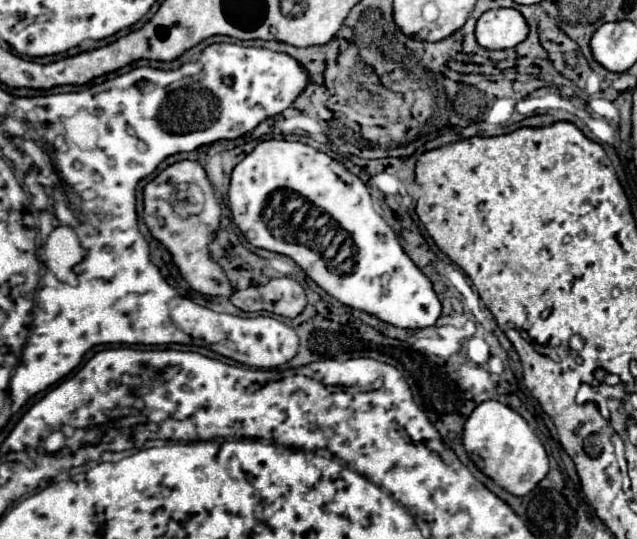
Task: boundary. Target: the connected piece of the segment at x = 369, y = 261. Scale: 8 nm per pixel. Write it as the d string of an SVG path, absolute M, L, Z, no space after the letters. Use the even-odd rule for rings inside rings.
M259 142L255 150L247 154L231 174L229 208L233 222L239 226L243 236L251 236L249 242L253 246L293 258L317 286L321 286L341 304L373 314L397 328L435 326L437 318L441 316L441 302L431 286L431 280L413 264L413 260L401 248L391 226L373 210L367 186L349 172L345 172L341 178L335 172L335 160L327 154L303 142ZM325 250L329 250L327 264L323 260Z

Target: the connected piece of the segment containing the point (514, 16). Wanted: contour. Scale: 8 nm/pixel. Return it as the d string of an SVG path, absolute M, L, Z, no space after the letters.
M511 8L485 12L475 26L477 44L485 50L505 50L525 40L529 26L525 18Z

